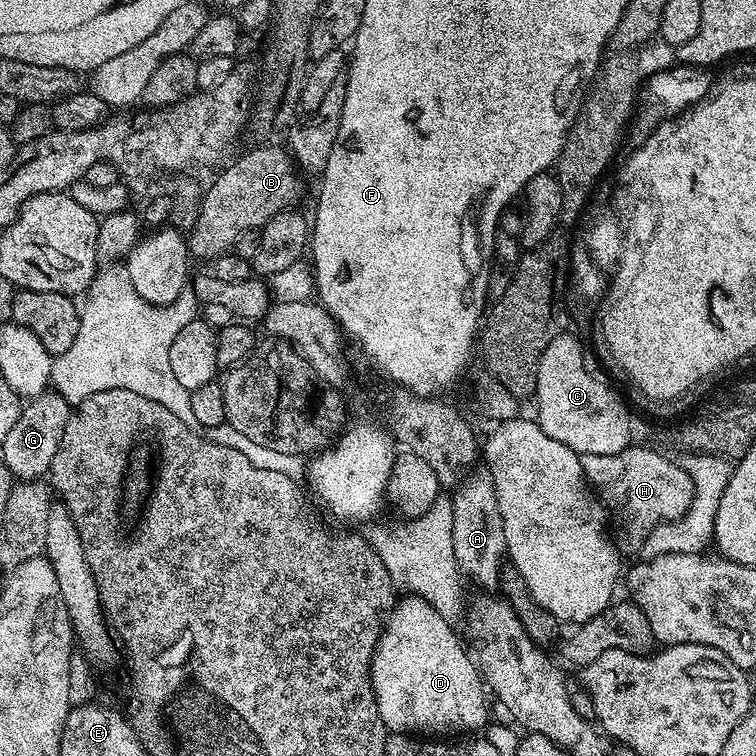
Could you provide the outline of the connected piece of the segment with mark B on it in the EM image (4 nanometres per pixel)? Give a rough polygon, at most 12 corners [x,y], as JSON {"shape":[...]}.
{"shape":[[280,148],[237,155],[204,188],[189,253],[208,262],[297,203]]}

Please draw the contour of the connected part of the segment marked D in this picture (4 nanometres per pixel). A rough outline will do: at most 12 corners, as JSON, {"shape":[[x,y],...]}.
{"shape":[[397,599],[372,655],[378,714],[472,734],[486,685],[455,627]]}

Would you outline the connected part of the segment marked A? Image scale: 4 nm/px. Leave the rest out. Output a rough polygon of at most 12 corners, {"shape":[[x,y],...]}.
{"shape":[[487,470],[452,496],[454,558],[497,587],[506,530]]}

